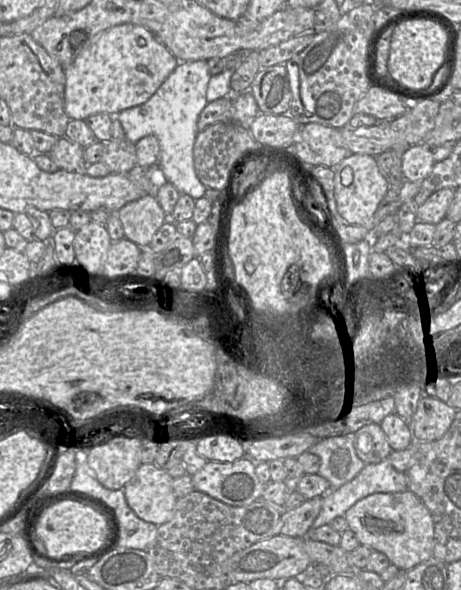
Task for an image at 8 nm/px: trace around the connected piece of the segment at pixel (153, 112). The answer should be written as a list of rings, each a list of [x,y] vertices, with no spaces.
[[[205,60],[180,62],[145,103],[114,116],[122,124],[126,139],[134,144],[148,135],[157,137],[160,144],[156,165],[158,180],[171,183],[180,194],[187,194],[195,200],[203,197],[207,189],[195,172],[193,148],[199,115],[208,104],[206,94],[211,76]]]

